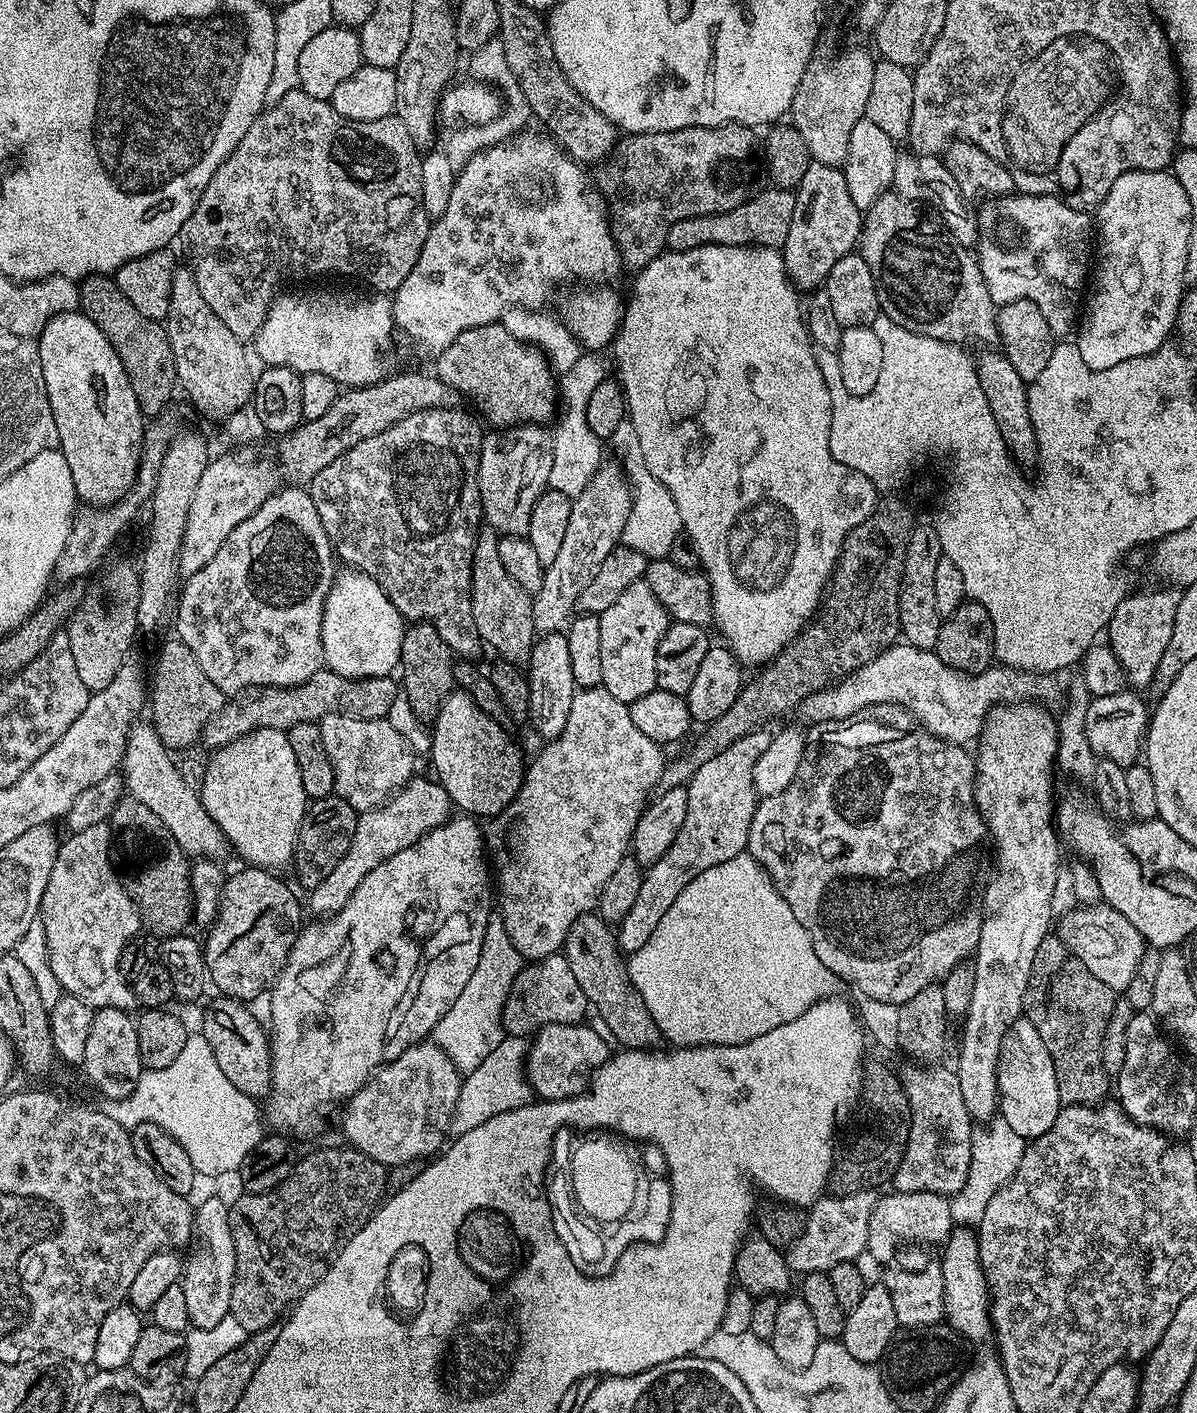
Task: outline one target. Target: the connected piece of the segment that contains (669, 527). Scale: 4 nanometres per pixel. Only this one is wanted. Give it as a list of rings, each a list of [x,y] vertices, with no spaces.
[[[626,418],[612,435],[611,443],[620,447],[624,455],[622,471],[632,490],[632,509],[630,518],[626,518],[626,526],[620,535],[620,544],[630,550],[638,550],[638,554],[648,557],[649,560],[663,560],[670,554],[670,546],[674,546],[674,538],[678,538],[684,530],[682,514],[678,514],[678,506],[674,498],[670,498],[670,490],[650,474],[646,462],[642,458],[640,439],[634,430],[631,419]]]

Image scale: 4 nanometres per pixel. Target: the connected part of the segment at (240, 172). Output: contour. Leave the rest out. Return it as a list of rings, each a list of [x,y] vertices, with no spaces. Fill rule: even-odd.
[[[295,90],[281,98],[276,104],[265,107],[264,111],[242,134],[242,142],[234,146],[228,155],[228,160],[218,166],[214,178],[204,187],[204,193],[196,201],[196,208],[186,218],[182,241],[184,252],[188,255],[187,267],[194,274],[194,282],[198,282],[198,290],[202,290],[202,298],[222,318],[222,326],[230,330],[242,342],[251,341],[258,334],[260,324],[266,318],[268,306],[281,291],[283,284],[291,280],[308,280],[311,276],[353,276],[364,284],[369,284],[371,291],[376,294],[395,293],[402,282],[406,282],[406,274],[414,270],[414,262],[418,262],[418,254],[422,254],[422,246],[430,235],[430,218],[422,206],[422,159],[421,149],[414,146],[414,138],[410,138],[410,130],[402,126],[399,116],[393,114],[386,118],[378,118],[374,122],[354,122],[350,118],[342,118],[338,110],[332,108],[327,100],[310,98],[310,94]],[[240,232],[256,232],[256,236],[240,236]]]

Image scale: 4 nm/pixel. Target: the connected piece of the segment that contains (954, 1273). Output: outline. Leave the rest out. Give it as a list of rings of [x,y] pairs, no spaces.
[[[956,1230],[943,1245],[944,1257],[938,1261],[944,1287],[944,1315],[946,1322],[965,1341],[989,1339],[992,1336],[992,1314],[988,1283],[980,1268],[980,1241],[968,1230]]]

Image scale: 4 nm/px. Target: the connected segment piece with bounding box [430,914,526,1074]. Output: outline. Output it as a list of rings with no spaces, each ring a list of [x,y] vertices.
[[[499,914],[488,917],[486,934],[482,938],[482,954],[478,958],[478,966],[474,966],[474,974],[470,974],[470,982],[462,986],[462,994],[454,998],[454,1006],[446,1010],[446,1014],[432,1029],[431,1043],[437,1044],[454,1062],[461,1073],[467,1074],[477,1068],[490,1054],[494,1046],[504,1041],[504,1003],[508,997],[510,986],[520,969],[526,963],[525,957],[510,942],[506,934],[506,926]]]

